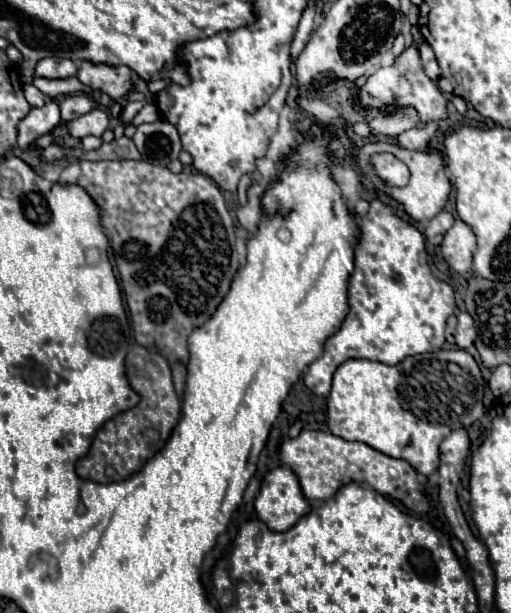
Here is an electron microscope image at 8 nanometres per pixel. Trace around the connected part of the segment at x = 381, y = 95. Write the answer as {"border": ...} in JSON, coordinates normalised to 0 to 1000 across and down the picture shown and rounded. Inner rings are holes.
{"border":[[[810,75],[795,78],[787,85],[787,91],[775,95],[775,101],[763,111],[736,114],[720,127],[720,134],[708,140],[701,160],[705,160],[708,176],[716,176],[716,179],[720,176],[748,176],[748,173],[759,173],[763,166],[779,166],[779,170],[791,170],[791,173],[810,173],[818,179],[818,189],[822,189],[826,199],[873,192],[873,160],[857,147],[857,140],[830,121],[822,88]]]}

